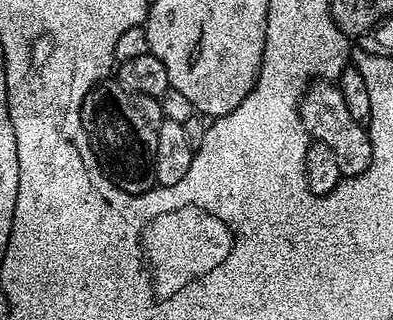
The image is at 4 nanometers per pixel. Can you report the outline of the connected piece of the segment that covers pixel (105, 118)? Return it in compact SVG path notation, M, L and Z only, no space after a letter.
M115 80L99 82L84 98L82 128L98 147L98 157L106 167L108 179L122 192L144 194L156 185L152 161L158 152L158 128L165 120L157 99L122 88Z

